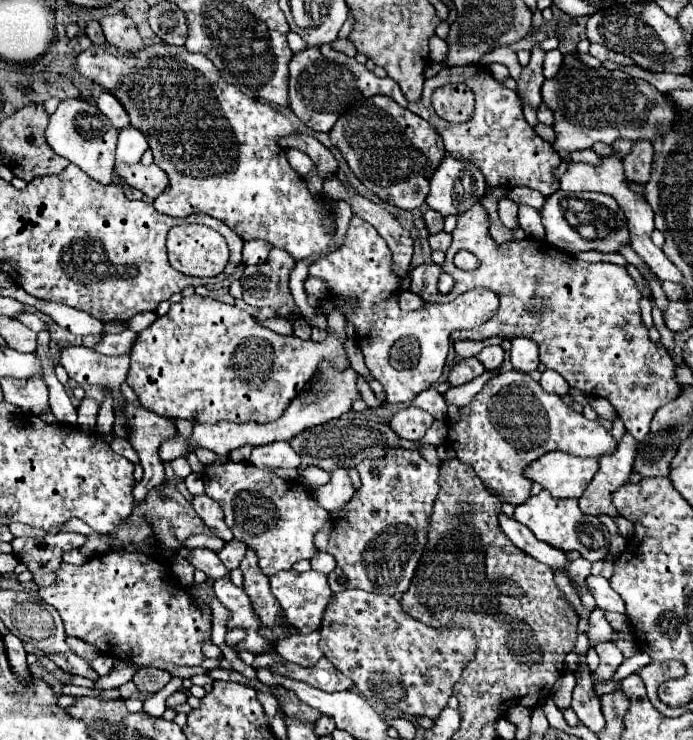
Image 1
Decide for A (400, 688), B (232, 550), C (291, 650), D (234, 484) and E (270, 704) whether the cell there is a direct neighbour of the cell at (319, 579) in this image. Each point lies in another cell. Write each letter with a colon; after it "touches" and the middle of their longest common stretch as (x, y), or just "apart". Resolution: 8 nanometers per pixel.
A: touches (324, 610)
B: apart
C: touches (309, 631)
D: touches (280, 571)
E: apart

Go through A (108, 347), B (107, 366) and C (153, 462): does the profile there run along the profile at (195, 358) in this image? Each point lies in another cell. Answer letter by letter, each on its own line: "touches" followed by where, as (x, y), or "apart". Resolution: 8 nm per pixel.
A: touches (133, 343)
B: touches (129, 366)
C: touches (152, 411)

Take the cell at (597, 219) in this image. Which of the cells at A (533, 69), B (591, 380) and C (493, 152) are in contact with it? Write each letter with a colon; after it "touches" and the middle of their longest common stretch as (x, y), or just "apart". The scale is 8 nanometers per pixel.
A: apart
B: touches (557, 249)
C: touches (553, 193)

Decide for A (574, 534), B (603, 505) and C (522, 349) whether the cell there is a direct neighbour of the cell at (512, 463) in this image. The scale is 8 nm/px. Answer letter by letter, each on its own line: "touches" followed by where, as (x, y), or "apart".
A: touches (524, 502)
B: touches (610, 453)
C: touches (520, 371)

